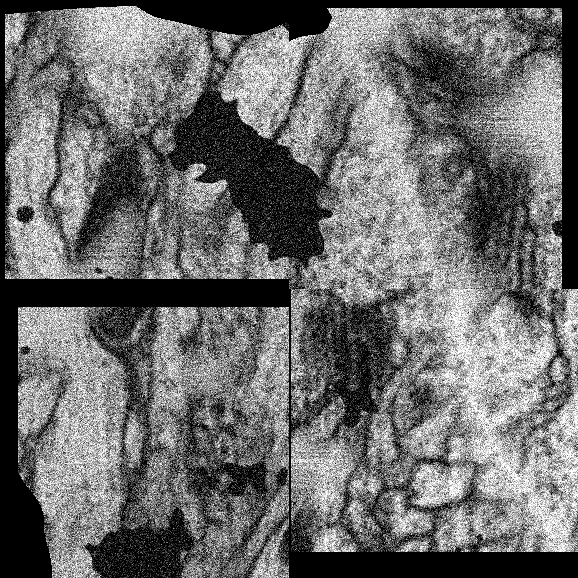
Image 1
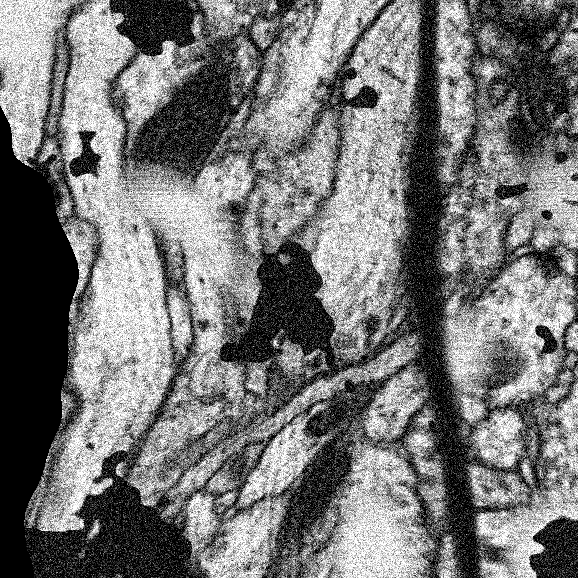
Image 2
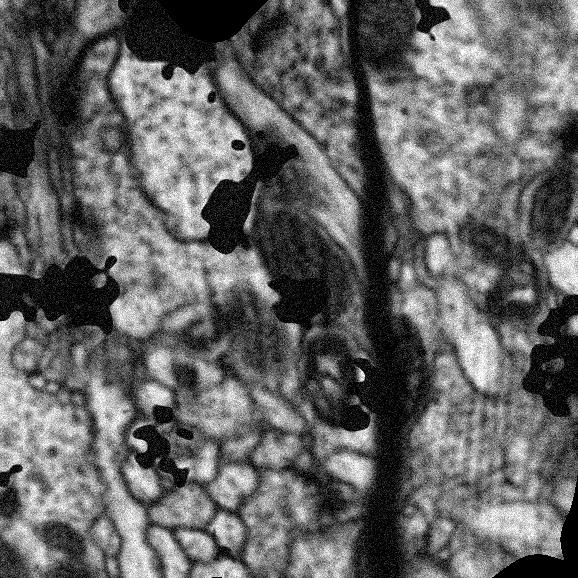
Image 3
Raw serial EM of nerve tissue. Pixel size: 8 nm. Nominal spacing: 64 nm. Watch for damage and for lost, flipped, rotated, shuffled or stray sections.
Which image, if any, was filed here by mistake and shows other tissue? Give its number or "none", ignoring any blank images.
none

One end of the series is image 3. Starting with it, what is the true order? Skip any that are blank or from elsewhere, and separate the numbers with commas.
3, 1, 2

